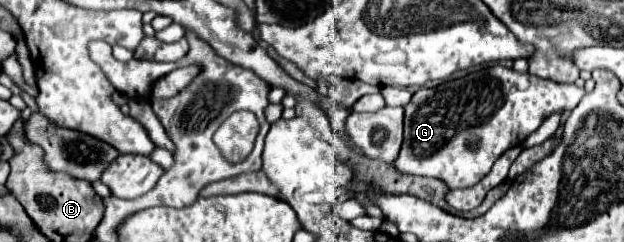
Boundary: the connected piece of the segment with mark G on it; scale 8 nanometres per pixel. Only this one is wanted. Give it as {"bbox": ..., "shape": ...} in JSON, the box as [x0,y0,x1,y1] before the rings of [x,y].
{"bbox":[394,64,584,190],"shape":[[[500,64],[430,90],[416,90],[404,106],[404,144],[394,166],[404,174],[438,178],[450,190],[470,188],[490,172],[498,156],[522,144],[546,116],[576,108],[584,92],[576,84],[550,84]]]}

